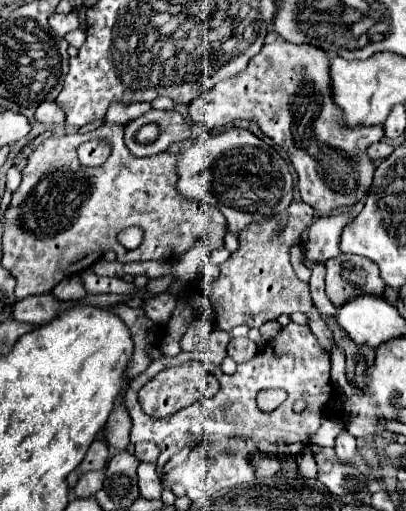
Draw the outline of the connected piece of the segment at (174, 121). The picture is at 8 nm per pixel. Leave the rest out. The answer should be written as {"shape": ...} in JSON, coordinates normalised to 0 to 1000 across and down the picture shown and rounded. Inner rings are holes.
{"shape":[[[374,213],[365,217],[360,225],[320,237],[310,245],[310,256],[305,256],[305,280],[315,288],[315,295],[330,303],[330,307],[365,307],[365,303],[384,303],[384,299],[399,299],[409,295],[424,280],[443,280],[443,276],[458,276],[468,268],[463,260],[468,245],[458,245],[458,237],[448,233],[443,221],[433,217],[389,217],[389,213]],[[360,241],[384,241],[389,252],[394,252],[394,264],[379,280],[369,284],[350,284],[350,280],[335,280],[330,264],[335,256],[360,245]]]}

